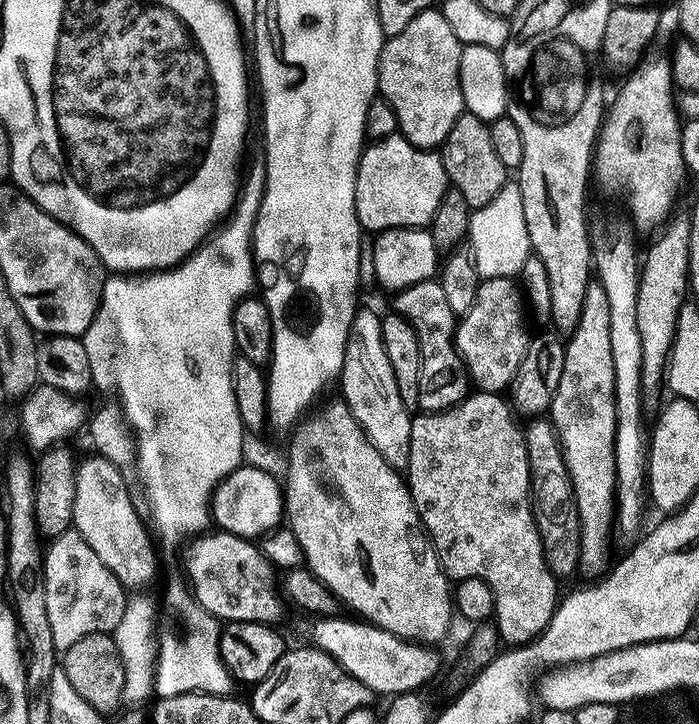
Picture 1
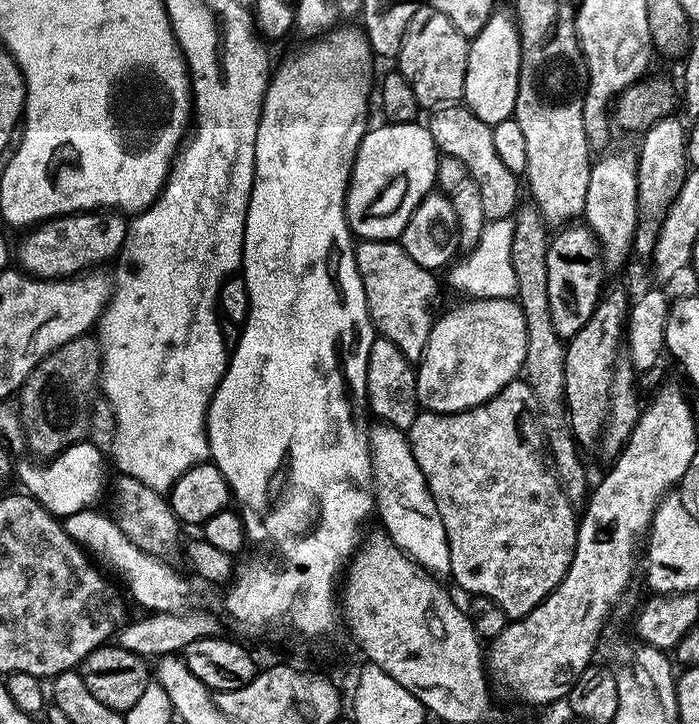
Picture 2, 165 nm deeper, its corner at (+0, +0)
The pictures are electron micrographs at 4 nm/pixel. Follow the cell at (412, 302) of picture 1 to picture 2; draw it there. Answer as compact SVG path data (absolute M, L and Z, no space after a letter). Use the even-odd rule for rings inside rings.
M366 240L357 243L356 261L366 290L372 327L383 339L394 342L413 362L423 360L434 323L432 311L440 296L437 273L426 270L406 254L403 243L391 240Z

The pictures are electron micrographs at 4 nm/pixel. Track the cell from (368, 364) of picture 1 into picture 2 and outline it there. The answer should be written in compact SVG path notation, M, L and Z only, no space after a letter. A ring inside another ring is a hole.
M378 424L371 429L374 504L385 533L395 546L411 557L425 572L436 578L446 578L452 573L449 542L445 522L430 493L429 482L414 458L407 433L392 425Z

